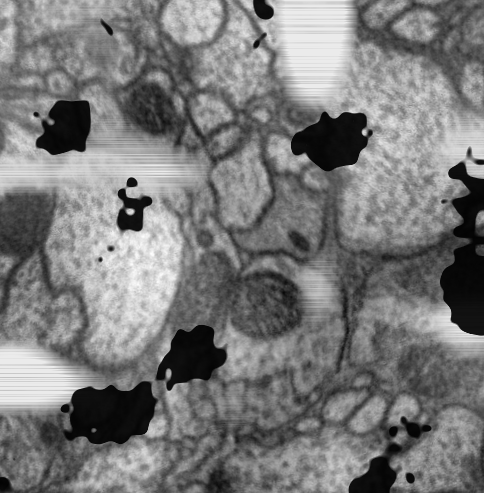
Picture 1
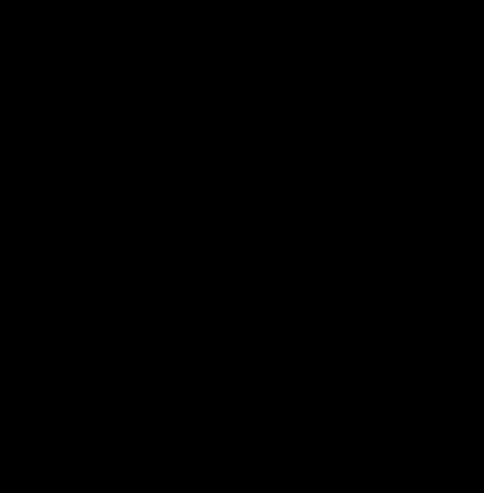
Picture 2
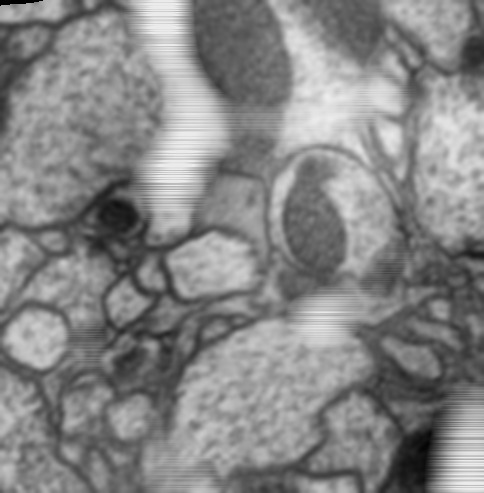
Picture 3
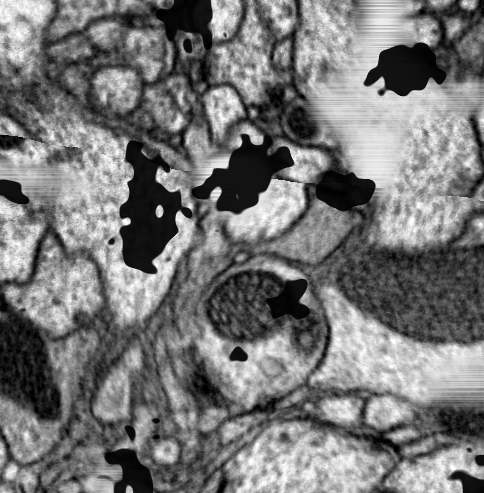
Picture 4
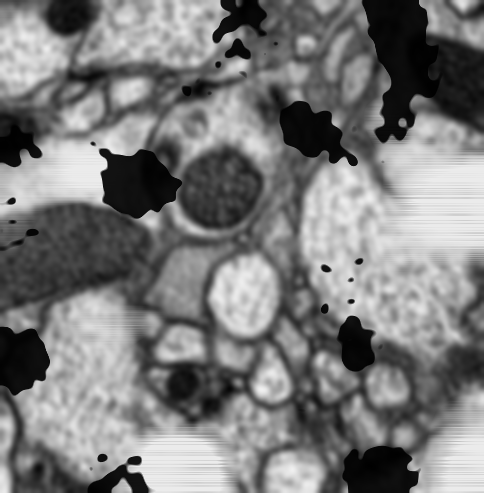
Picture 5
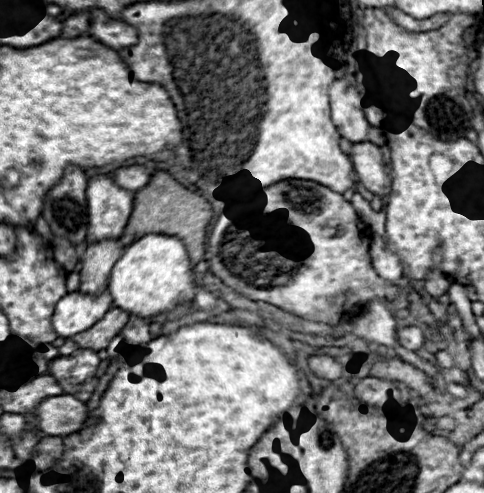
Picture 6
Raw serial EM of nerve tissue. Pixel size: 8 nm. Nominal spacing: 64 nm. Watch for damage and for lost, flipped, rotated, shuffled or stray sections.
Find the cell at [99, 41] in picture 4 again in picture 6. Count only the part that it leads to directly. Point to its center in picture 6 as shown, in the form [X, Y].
[11, 422]

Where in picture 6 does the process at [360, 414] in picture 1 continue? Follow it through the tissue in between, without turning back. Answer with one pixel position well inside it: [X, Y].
[347, 110]

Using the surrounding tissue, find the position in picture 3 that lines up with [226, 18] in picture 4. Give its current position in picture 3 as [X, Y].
[42, 323]

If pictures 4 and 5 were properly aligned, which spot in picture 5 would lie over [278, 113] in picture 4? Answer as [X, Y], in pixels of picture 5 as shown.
[209, 389]

